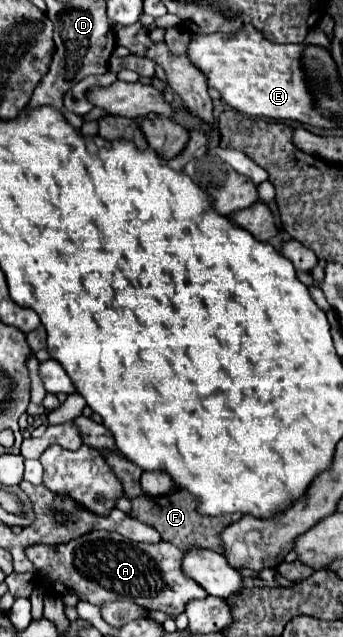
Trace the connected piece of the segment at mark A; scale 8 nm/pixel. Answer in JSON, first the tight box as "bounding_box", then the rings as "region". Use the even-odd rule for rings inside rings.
{"bounding_box":[25,531,209,615],"region":[[[91,531],[69,543],[29,547],[25,549],[25,555],[39,573],[53,581],[57,593],[75,593],[79,601],[89,601],[97,607],[105,601],[131,601],[149,611],[179,615],[189,601],[205,599],[209,595],[199,583],[183,573],[183,553],[165,541],[159,545],[139,545],[117,533]]]}

